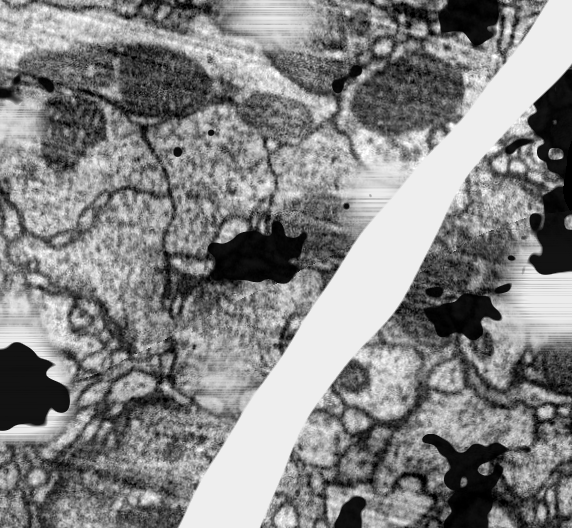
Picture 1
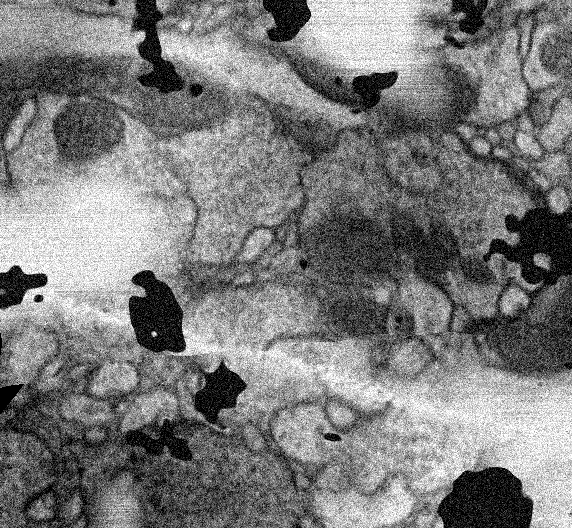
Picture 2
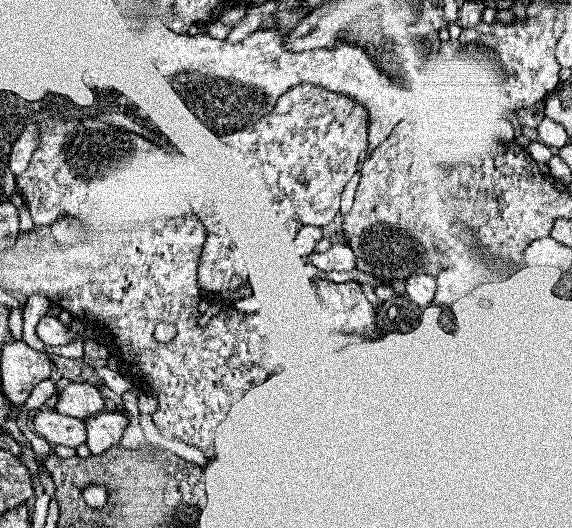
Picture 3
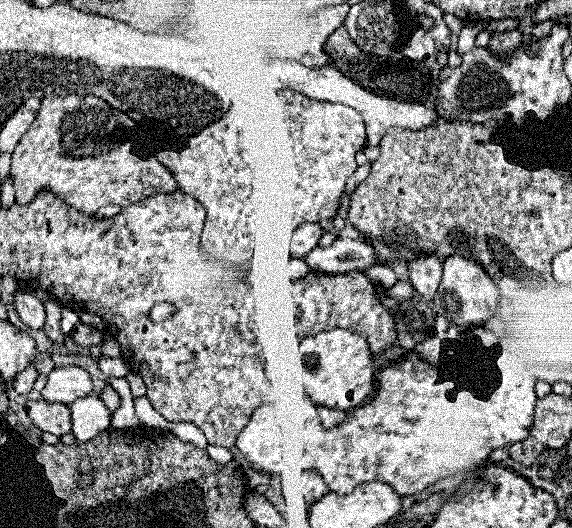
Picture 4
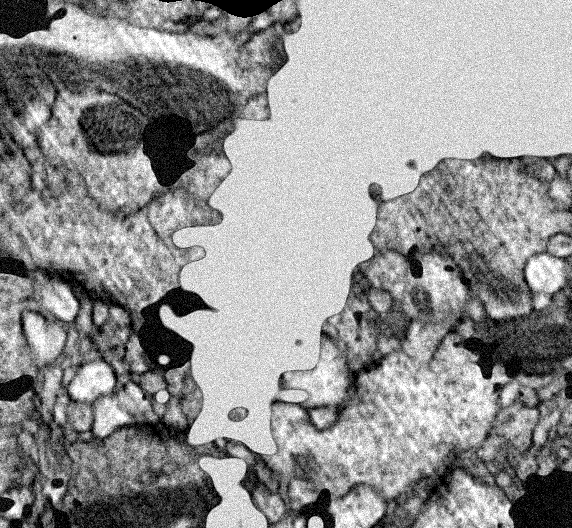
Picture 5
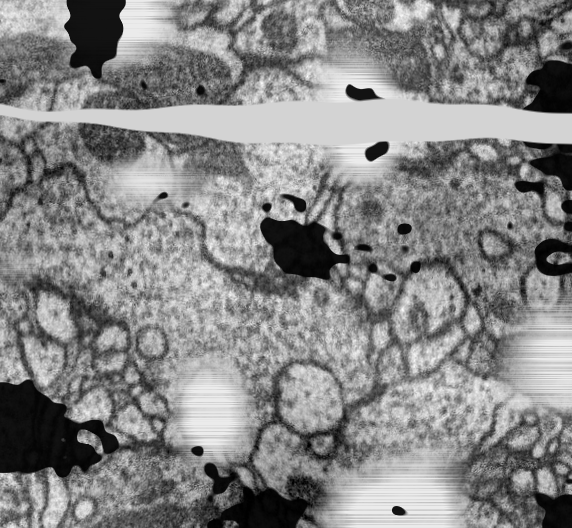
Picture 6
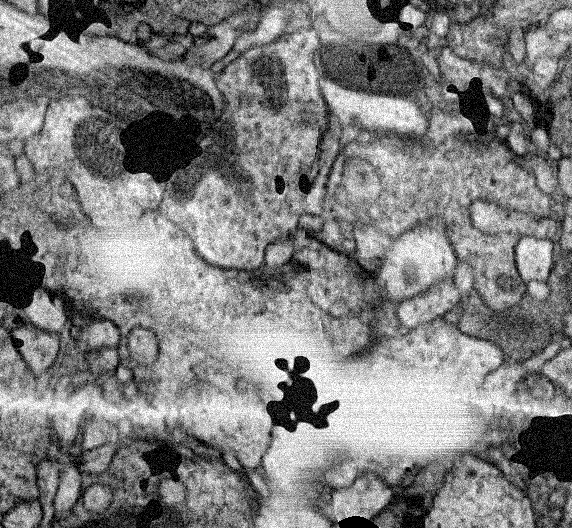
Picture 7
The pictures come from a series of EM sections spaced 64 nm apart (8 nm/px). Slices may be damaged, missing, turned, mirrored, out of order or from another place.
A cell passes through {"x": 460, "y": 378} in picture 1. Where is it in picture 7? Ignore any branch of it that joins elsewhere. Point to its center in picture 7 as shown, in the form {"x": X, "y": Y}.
{"x": 435, "y": 303}

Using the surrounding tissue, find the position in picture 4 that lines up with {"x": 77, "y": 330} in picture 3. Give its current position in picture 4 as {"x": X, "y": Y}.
{"x": 62, "y": 311}

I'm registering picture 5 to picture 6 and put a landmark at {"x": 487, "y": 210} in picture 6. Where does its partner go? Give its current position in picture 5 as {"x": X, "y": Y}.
{"x": 488, "y": 198}

